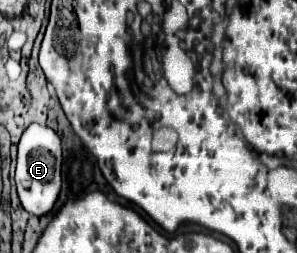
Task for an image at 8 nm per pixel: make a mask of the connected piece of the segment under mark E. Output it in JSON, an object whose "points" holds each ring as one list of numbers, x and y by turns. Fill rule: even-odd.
{"points":[[30,124,18,142,18,166,16,166,18,196,28,214,46,216,52,212,62,188,60,170,62,170,62,146,58,134,48,126]]}

